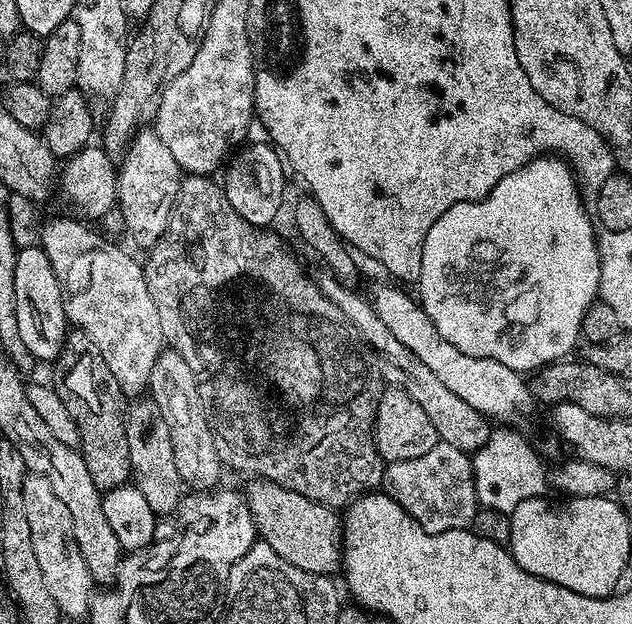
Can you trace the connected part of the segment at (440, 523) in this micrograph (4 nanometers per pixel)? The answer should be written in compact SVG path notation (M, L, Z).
M438 443L427 455L390 461L385 467L384 488L429 533L469 529L479 508L470 454L459 447Z

